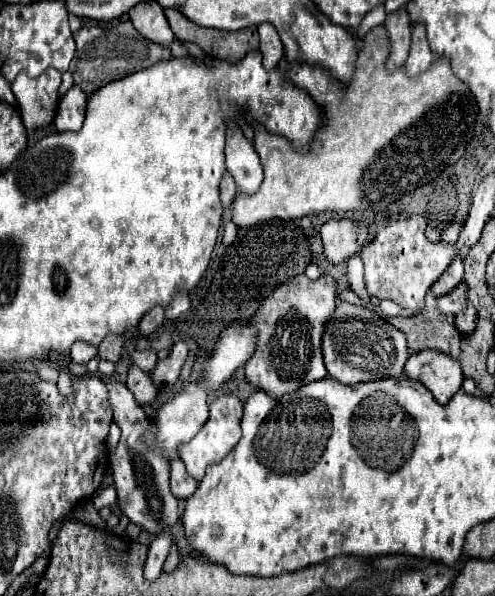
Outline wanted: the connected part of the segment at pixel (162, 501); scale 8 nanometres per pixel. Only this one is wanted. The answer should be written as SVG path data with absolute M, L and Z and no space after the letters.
M101 376L101 380L109 392L107 400L109 408L113 410L113 422L121 428L121 440L117 444L115 456L111 458L119 510L125 512L133 524L139 524L153 534L167 532L179 518L179 502L169 490L169 464L163 462L159 454L147 454L147 450L139 446L139 438L143 438L143 430L147 430L149 420L141 406L137 406L127 386L121 384L115 376Z

